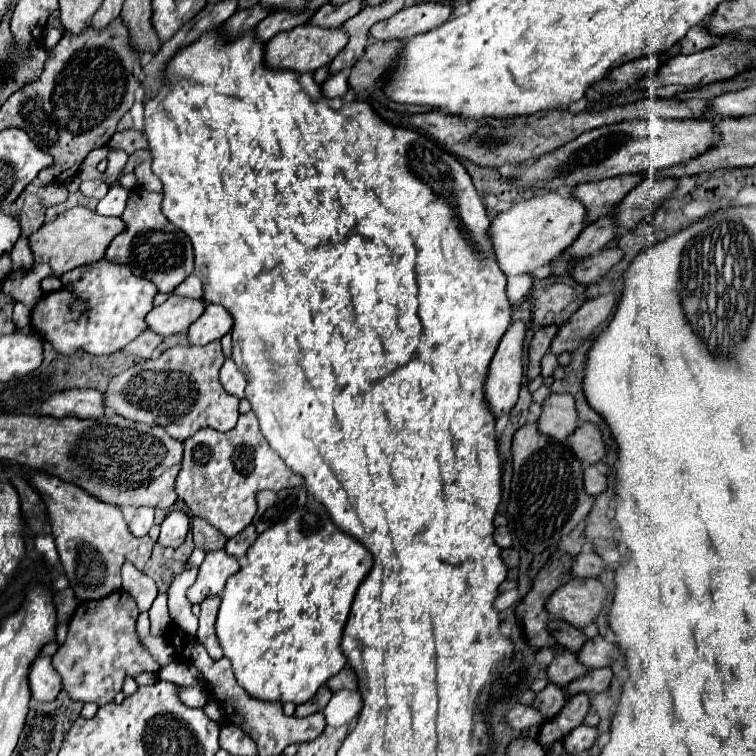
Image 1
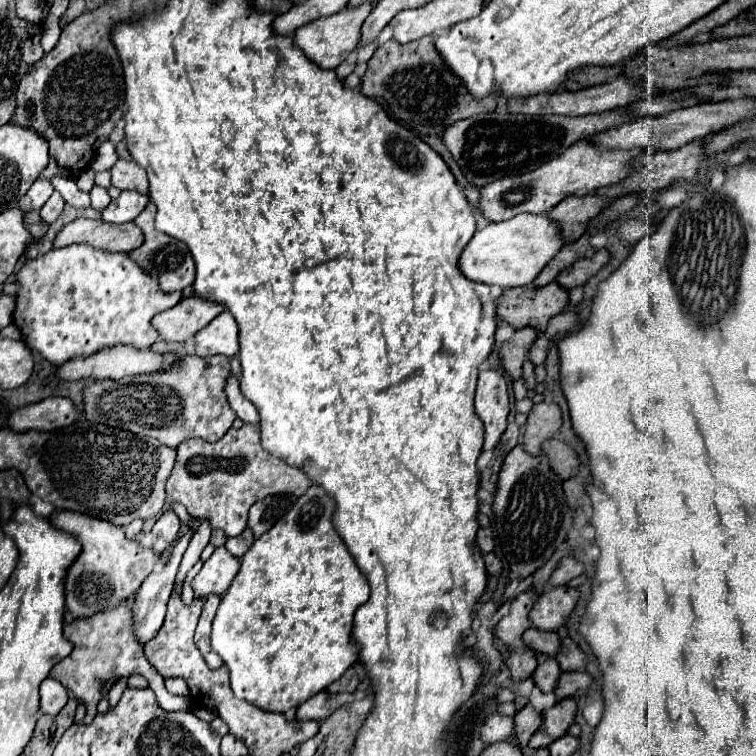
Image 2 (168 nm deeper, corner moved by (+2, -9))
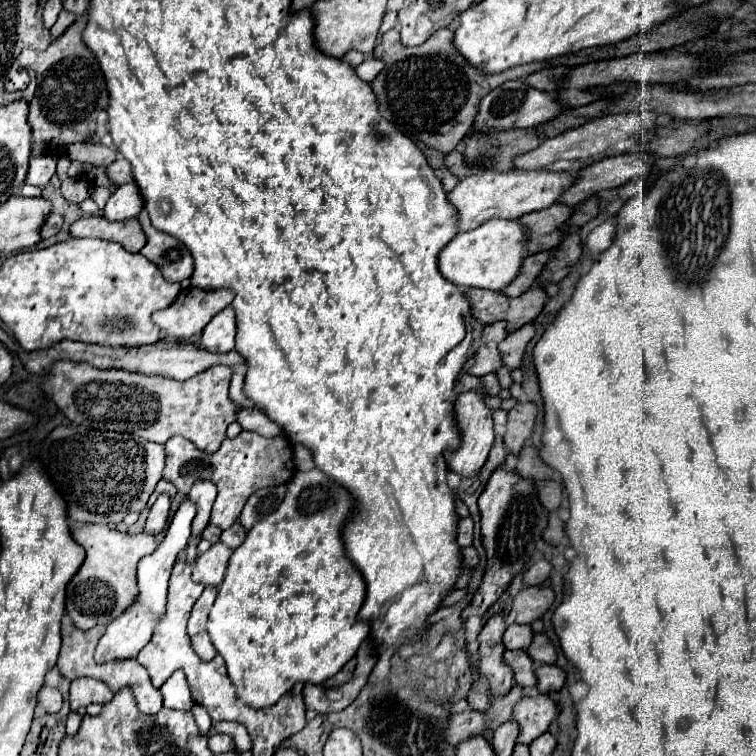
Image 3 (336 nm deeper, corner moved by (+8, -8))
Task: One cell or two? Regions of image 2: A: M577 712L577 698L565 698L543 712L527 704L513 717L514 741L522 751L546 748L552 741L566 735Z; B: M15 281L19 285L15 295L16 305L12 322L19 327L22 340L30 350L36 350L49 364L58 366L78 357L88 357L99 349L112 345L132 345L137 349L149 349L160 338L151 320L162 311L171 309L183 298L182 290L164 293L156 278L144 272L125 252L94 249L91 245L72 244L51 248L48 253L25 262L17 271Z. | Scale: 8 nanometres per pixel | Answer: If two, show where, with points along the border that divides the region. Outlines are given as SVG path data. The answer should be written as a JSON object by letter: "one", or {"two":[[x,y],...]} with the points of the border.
{"A":{"two":[[541,712],[541,723],[528,740],[528,748]]},"B":"one"}

